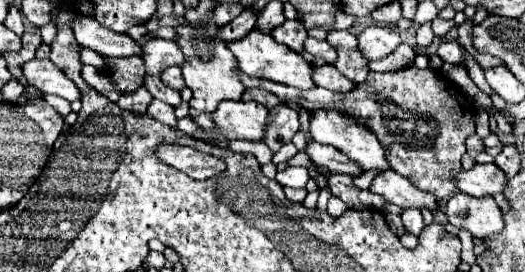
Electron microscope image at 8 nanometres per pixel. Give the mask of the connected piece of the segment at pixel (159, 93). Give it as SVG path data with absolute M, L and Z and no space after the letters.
M150 39L142 47L142 59L146 65L144 87L152 93L154 98L176 107L182 101L181 94L179 91L165 86L160 81L160 73L170 65L182 65L182 53L178 51L178 45L174 41Z

